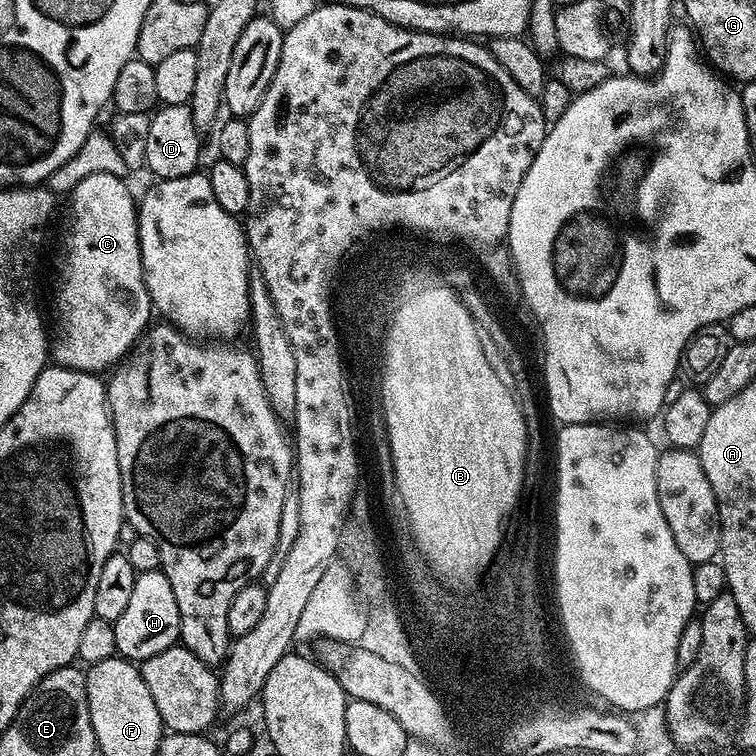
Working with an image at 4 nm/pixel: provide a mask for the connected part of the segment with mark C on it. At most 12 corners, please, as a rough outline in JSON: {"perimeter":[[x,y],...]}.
{"perimeter":[[70,192],[54,360],[99,373],[154,316],[138,204]]}

